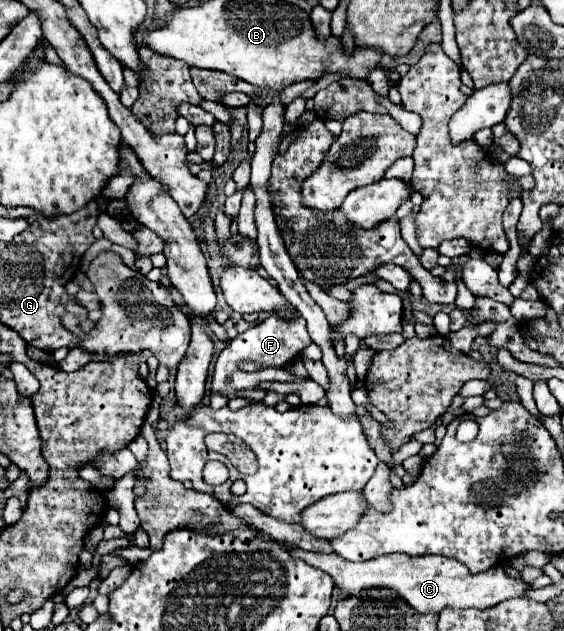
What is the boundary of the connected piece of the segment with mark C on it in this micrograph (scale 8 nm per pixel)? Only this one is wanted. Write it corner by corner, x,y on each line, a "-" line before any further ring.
287,546
287,548
291,556
301,558
303,562
309,562
311,566
327,572
333,578
335,588
339,588
343,594
357,596
373,588
385,588
385,590
399,594
417,612
439,614
445,608
487,608
503,600
523,596
523,592
529,588
529,584
509,578
501,566
493,566
487,572
471,574
461,562
453,558
445,558
445,556
415,556
413,558
405,554
385,554
385,556
375,556
363,562
349,562
337,552
321,554
321,552
307,552
307,550
293,548
293,546

